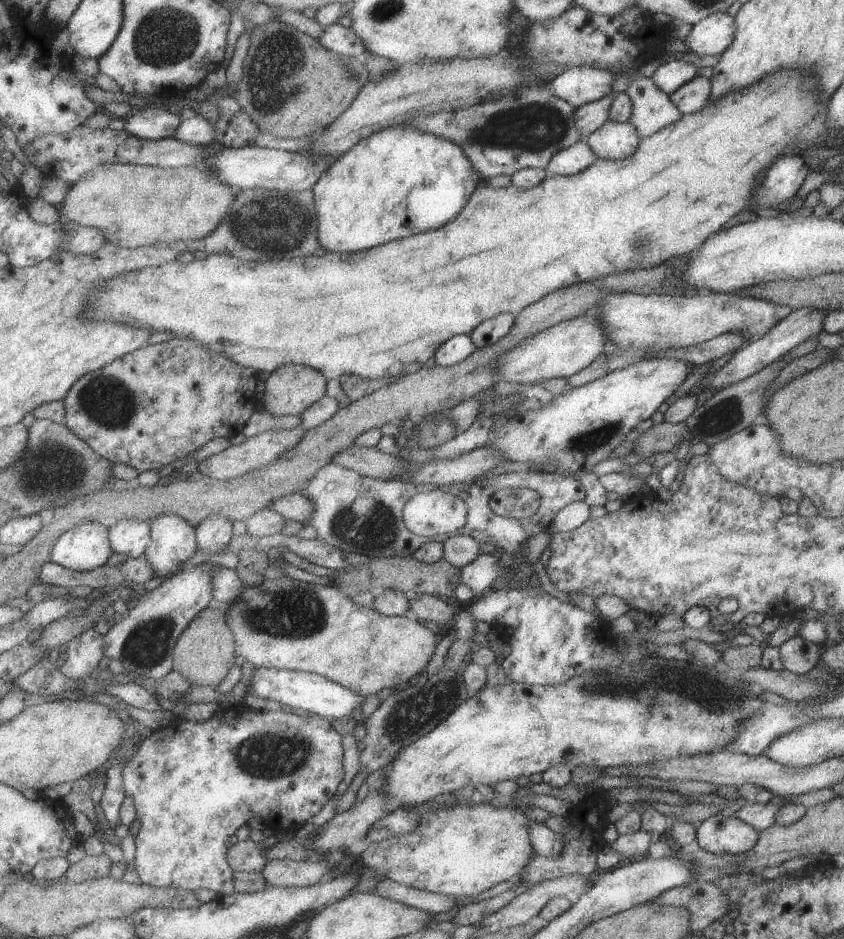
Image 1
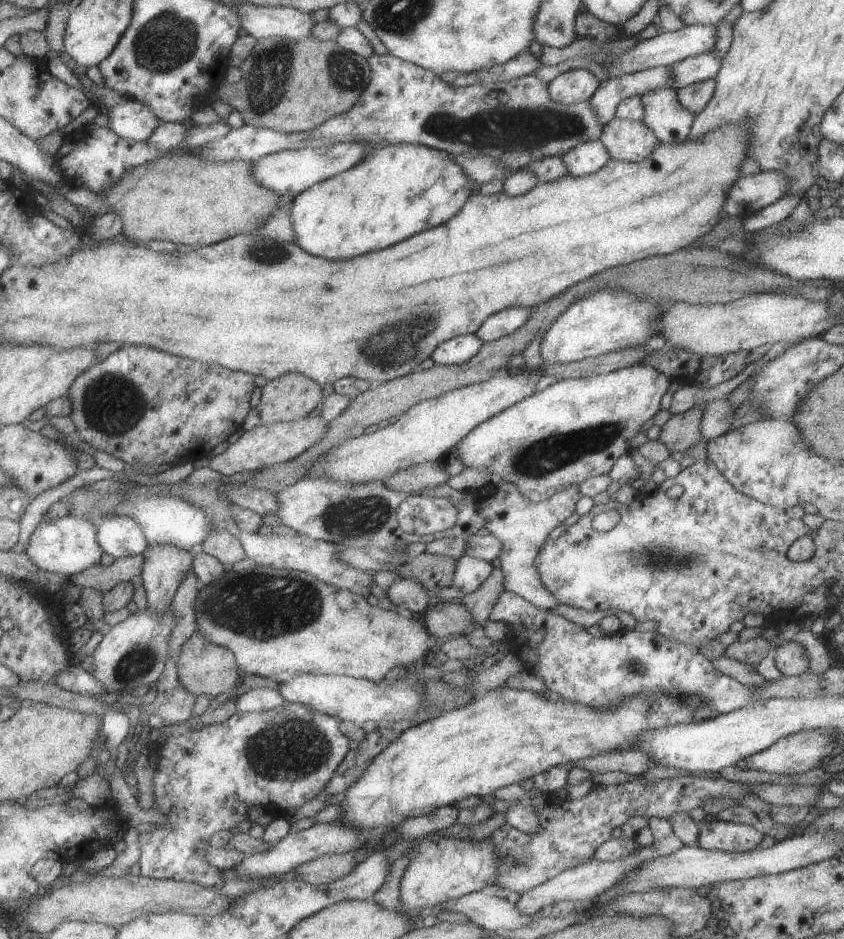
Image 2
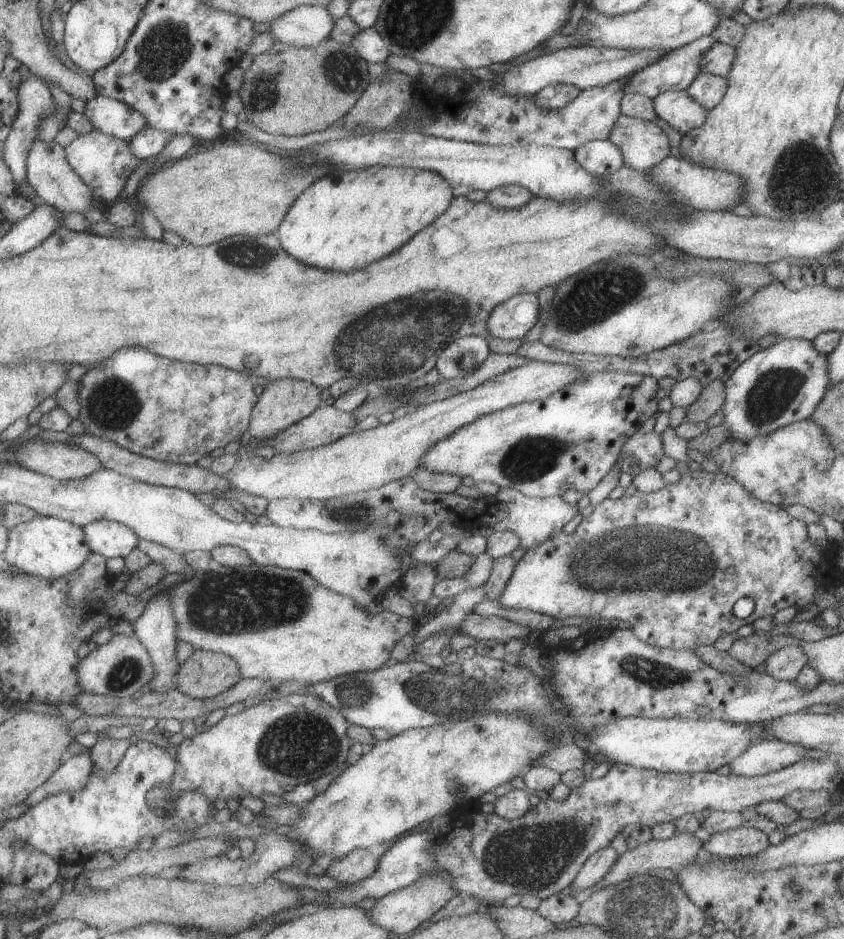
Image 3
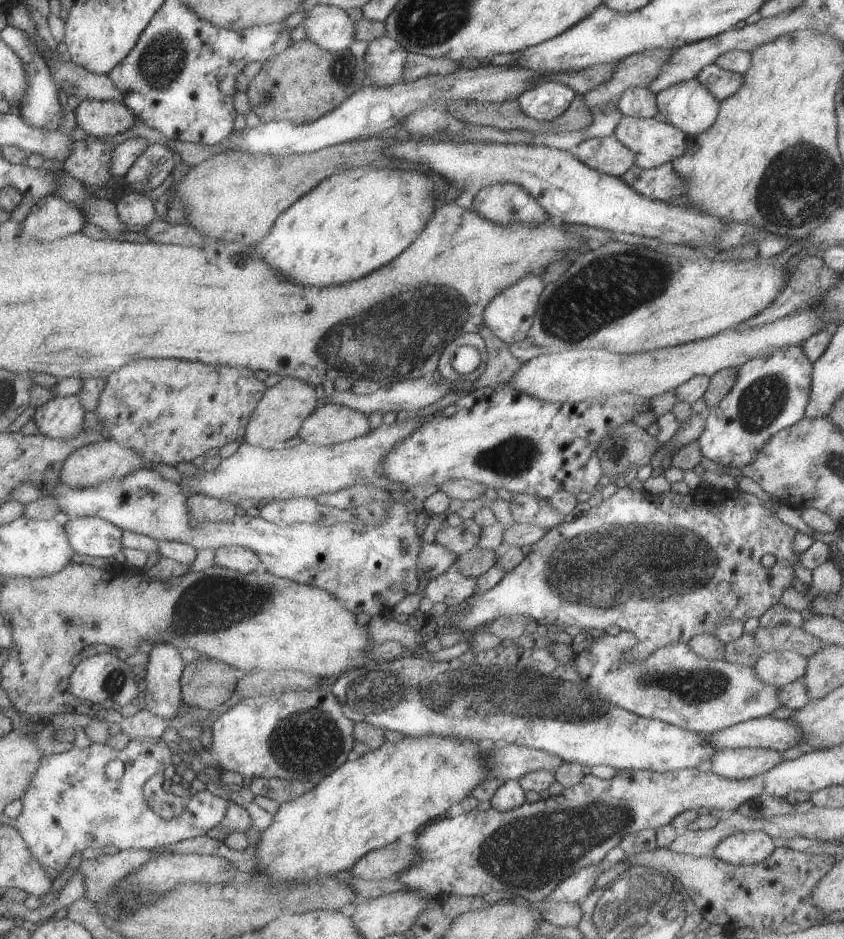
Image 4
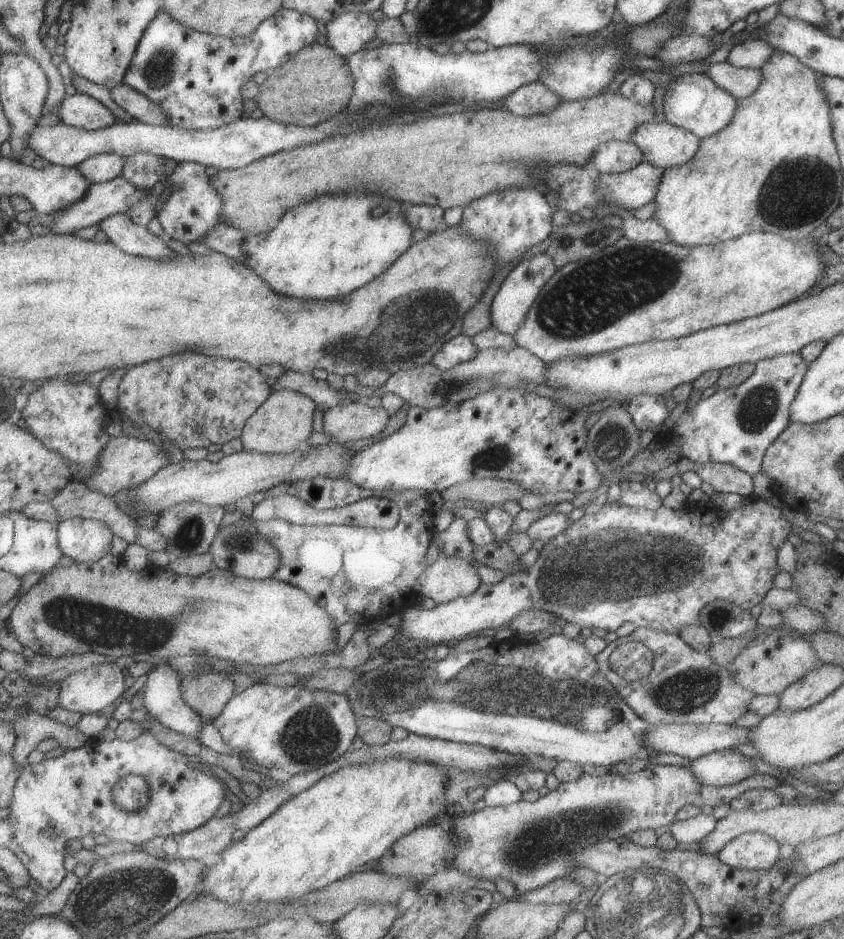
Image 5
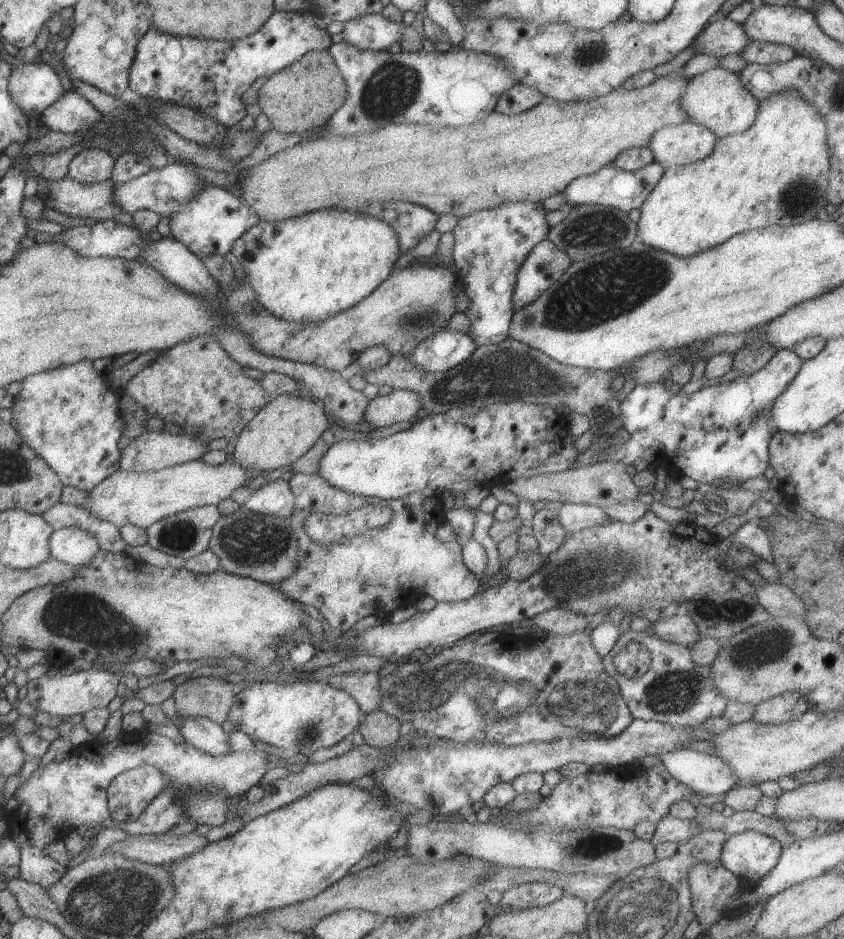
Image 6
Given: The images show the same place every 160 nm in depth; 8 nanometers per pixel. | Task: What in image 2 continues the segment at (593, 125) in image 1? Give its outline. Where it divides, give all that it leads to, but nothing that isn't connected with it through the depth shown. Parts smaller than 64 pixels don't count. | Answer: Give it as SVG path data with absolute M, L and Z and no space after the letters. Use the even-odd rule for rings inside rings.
M651 67L634 73L625 73L601 81L588 103L600 125L607 124L616 111L616 106L624 98L640 97L647 91L670 87L672 75L667 67Z

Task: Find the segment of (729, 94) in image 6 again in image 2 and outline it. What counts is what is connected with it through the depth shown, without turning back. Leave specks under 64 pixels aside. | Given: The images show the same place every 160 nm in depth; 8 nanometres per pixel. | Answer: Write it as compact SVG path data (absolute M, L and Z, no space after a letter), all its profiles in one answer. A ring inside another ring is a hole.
M671 87L658 88L640 97L644 113L640 120L653 132L659 143L678 143L686 140L694 114L683 108Z

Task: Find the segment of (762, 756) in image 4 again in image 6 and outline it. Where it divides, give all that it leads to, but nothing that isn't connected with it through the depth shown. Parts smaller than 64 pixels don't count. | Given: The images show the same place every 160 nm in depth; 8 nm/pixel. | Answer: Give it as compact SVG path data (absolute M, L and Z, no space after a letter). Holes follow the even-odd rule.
M688 748L657 755L658 763L676 781L685 786L699 800L721 799L738 782L729 766L717 756L701 754Z

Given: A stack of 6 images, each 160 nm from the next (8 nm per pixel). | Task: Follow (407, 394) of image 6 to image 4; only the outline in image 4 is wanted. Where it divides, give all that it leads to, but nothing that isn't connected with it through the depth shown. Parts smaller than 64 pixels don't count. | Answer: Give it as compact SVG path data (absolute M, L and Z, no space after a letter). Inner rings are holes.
M326 402L314 410L296 434L311 445L334 445L369 432L367 416L335 403Z

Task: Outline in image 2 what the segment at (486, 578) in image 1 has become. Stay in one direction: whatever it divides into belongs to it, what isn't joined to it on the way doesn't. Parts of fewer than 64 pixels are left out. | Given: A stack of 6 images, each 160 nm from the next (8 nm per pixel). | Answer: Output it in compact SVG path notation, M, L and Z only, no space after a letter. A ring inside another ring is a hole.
M461 555L455 560L451 587L459 589L462 593L472 593L491 574L491 565L495 564Z

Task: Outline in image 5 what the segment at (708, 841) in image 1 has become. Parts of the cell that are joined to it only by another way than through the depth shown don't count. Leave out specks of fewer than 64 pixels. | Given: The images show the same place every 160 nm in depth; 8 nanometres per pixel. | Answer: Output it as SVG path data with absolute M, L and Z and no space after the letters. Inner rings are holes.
M748 832L726 842L716 854L731 869L767 870L779 859L780 844L765 833Z

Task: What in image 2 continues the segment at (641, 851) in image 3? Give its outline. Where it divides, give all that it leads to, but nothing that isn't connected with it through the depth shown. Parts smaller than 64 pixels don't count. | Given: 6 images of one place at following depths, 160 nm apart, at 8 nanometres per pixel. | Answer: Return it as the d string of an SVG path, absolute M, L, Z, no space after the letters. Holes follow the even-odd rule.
M639 850L635 853L627 855L622 859L615 859L614 861L596 861L591 859L589 862L578 864L576 867L559 871L555 876L547 879L545 882L530 888L519 895L514 907L517 908L520 915L533 916L540 908L559 901L575 902L579 900L593 900L595 896L615 888L621 884L622 878L630 870L639 866L644 860L638 856Z

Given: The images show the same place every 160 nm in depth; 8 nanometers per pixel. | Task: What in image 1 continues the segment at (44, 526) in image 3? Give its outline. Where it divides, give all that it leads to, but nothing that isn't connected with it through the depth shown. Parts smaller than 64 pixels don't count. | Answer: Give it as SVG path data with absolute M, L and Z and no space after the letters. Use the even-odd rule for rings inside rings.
M84 522L60 536L52 550L52 562L71 570L92 571L109 563L115 554L110 527Z

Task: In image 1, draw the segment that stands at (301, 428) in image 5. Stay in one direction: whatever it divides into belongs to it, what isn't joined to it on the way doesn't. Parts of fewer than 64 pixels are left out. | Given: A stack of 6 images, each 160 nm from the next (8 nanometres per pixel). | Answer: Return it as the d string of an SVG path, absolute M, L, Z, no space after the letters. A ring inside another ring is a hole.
M295 364L279 365L270 372L262 394L264 408L273 417L299 414L325 395L325 377L317 370Z

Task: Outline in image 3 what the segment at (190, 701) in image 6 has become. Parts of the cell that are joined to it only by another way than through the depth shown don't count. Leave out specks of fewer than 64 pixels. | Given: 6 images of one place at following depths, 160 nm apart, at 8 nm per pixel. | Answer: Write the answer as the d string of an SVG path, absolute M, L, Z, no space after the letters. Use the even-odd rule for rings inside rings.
M196 649L180 666L176 686L193 698L208 699L234 687L242 677L239 663L232 656Z

